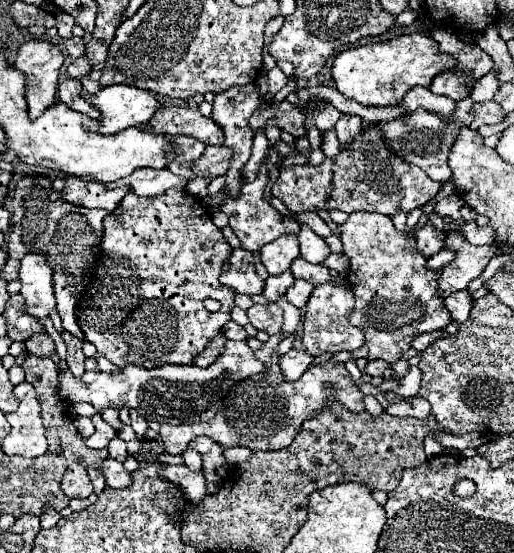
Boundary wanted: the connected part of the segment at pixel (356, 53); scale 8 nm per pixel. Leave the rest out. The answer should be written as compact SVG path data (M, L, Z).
M417 32L337 54L333 60L333 80L345 98L357 100L363 106L397 106L413 86L429 86L439 72L455 66L455 58L443 54L431 36Z

